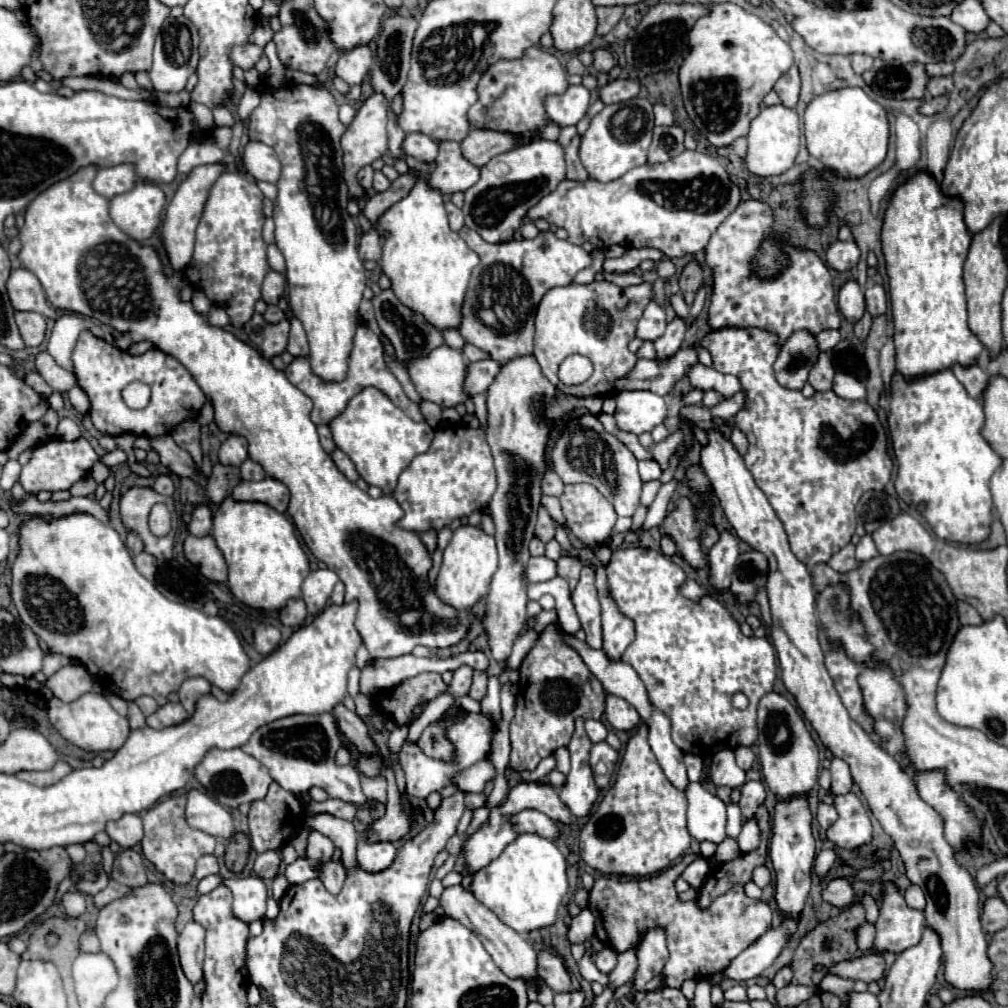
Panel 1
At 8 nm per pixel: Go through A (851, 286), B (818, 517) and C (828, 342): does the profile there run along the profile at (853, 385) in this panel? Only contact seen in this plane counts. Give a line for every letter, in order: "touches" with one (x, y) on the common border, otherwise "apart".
A: apart
B: touches (845, 398)
C: apart

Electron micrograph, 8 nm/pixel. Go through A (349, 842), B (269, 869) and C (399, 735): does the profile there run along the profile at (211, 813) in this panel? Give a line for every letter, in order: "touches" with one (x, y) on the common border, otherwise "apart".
A: apart
B: apart
C: apart

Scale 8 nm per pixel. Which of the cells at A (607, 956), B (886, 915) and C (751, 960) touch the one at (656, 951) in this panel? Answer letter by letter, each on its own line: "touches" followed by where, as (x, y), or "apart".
A: apart
B: apart
C: apart

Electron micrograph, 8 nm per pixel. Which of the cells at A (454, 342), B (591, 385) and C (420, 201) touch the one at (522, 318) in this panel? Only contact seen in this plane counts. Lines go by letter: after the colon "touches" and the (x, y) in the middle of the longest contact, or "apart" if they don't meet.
A: touches (461, 335)
B: touches (537, 308)
C: touches (470, 274)

